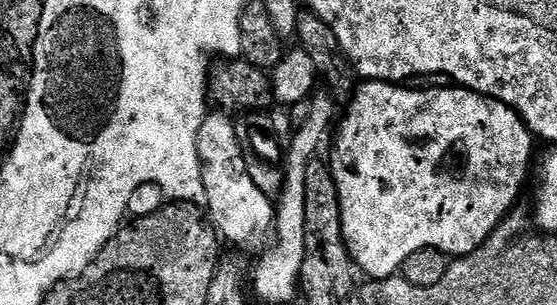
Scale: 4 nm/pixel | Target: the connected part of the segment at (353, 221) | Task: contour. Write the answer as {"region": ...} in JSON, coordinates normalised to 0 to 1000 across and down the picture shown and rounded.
{"region":[[[654,262],[639,289],[623,351],[623,374],[618,377],[616,400],[612,400],[612,384],[598,436],[601,479],[594,489],[591,551],[609,620],[618,797],[623,803],[630,852],[646,898],[661,895],[662,905],[673,908],[671,915],[707,908],[722,885],[727,849],[734,849],[734,836],[741,836],[741,823],[756,823],[758,816],[790,816],[794,830],[817,849],[835,843],[856,810],[864,810],[864,797],[871,797],[878,767],[903,728],[905,711],[925,682],[934,656],[932,630],[937,626],[939,603],[946,593],[946,564],[953,554],[953,498],[959,495],[959,469],[962,472],[962,466],[957,459],[953,426],[932,387],[932,374],[907,338],[829,285],[761,298],[725,285],[716,272]]]}

